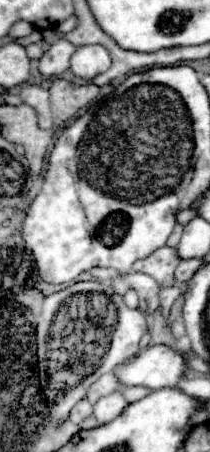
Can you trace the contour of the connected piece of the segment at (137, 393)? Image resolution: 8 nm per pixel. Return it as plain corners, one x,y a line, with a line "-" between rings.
127,387
127,389
123,391
123,397
125,397
129,403
135,403
135,401
147,397
147,393
151,393
147,387

